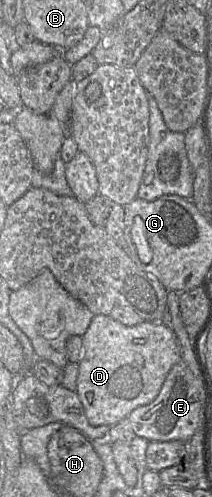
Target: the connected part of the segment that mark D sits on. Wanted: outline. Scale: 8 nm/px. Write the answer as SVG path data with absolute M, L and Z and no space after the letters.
M94 315L82 336L83 355L79 362L76 392L83 405L88 422L92 426L114 426L137 407L148 405L160 393L171 368L181 361L181 351L173 331L162 322L143 321L128 326L110 315Z

